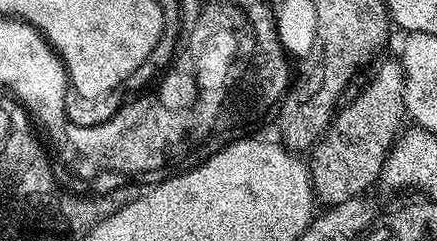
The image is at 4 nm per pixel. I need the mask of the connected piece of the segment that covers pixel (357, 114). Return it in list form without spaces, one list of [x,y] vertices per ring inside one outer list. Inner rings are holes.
[[[400,60],[385,61],[373,73],[373,78],[354,95],[350,96],[334,113],[329,128],[325,131],[325,136],[313,146],[311,150],[311,160],[308,162],[309,173],[313,176],[313,191],[318,202],[322,201],[322,206],[328,207],[347,203],[347,199],[368,194],[368,189],[380,182],[381,169],[385,166],[385,160],[389,150],[393,147],[393,142],[397,140],[407,121],[405,112],[405,99],[403,97],[403,87],[405,86],[405,72]]]

